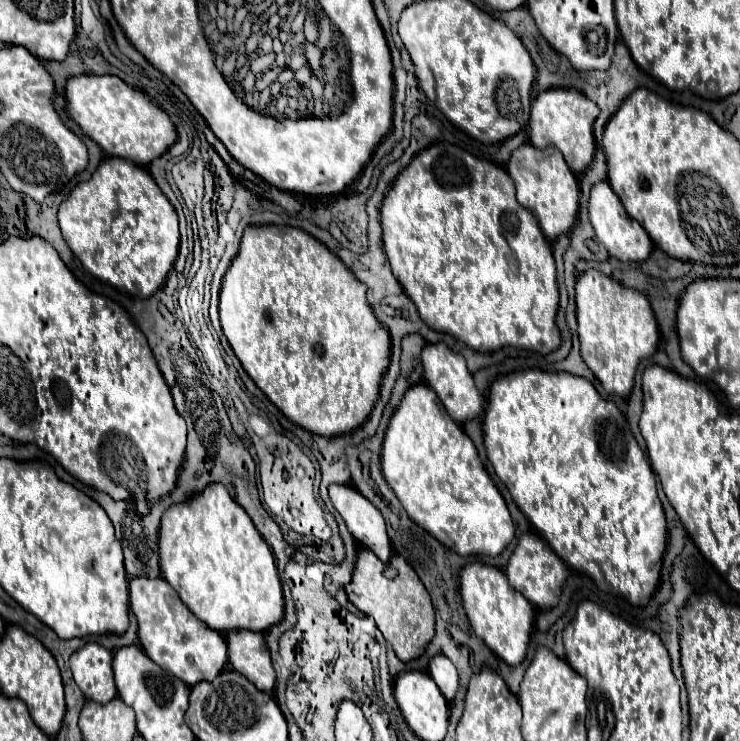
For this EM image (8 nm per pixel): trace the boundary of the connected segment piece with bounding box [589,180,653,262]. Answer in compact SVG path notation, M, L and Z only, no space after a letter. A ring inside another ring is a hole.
M607 180L603 182L597 182L593 188L591 188L591 198L589 198L589 220L591 220L591 226L597 234L597 240L607 248L607 252L617 258L617 260L635 260L635 262L643 262L651 248L653 248L653 242L649 240L647 232L641 228L641 224L637 224L623 208L621 200L617 198L617 194L613 192L613 188L609 186Z

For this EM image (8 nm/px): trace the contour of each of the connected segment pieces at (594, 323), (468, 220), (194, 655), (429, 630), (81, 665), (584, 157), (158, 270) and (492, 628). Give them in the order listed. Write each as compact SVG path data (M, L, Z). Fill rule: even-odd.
M585 270L579 274L575 292L581 358L609 394L627 398L633 388L633 376L639 360L655 354L659 342L659 330L649 300L637 290L625 288L597 270Z
M447 142L431 144L429 148L415 154L413 160L409 162L409 166L403 168L399 172L399 176L395 178L395 182L391 184L387 196L381 204L381 228L383 228L383 250L389 258L389 264L391 264L391 270L395 274L395 278L399 280L399 284L403 286L407 296L417 306L421 318L433 330L447 332L447 334L459 338L463 344L467 344L469 348L473 348L477 352L495 352L503 346L517 346L517 348L535 350L539 354L549 354L549 352L559 348L561 336L559 336L559 330L555 326L559 294L557 294L555 260L553 260L551 244L545 238L545 234L541 232L541 228L537 224L537 218L517 202L515 184L513 184L511 176L501 166L491 164L491 162L481 160L481 158L475 158L475 156L467 154L465 150L461 150L459 146L453 146L453 144L447 144Z
M137 576L129 580L131 612L139 624L139 644L145 654L179 680L193 686L197 680L211 680L227 664L225 640L219 632L197 620L179 600L177 592L163 578Z
M361 548L353 566L353 578L349 584L345 584L345 594L355 608L359 608L365 616L375 618L377 628L391 644L399 660L409 662L421 656L425 646L431 642L435 634L435 614L431 598L423 582L405 560L397 558L393 560L393 568L389 568L371 550Z
M89 642L71 654L69 664L77 686L89 700L105 704L117 696L109 650Z
M549 88L541 92L531 104L529 118L529 140L535 148L555 146L565 156L565 162L575 174L581 174L593 160L595 138L593 138L593 122L599 114L599 108L579 90L575 88Z
M105 158L89 180L79 182L71 190L67 200L59 206L59 228L67 246L87 272L99 276L115 288L139 294L143 298L153 296L153 292L161 288L179 250L179 224L175 208L159 190L151 174L125 158Z
M483 562L467 564L461 570L459 594L473 632L509 666L517 666L527 654L529 634L535 616L533 606L517 590L509 586L505 574L499 568L487 566Z

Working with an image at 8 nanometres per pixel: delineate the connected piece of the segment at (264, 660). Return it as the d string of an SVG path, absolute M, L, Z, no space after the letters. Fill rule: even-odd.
M231 630L227 634L227 648L233 670L241 672L263 692L271 692L275 688L275 672L265 644L265 634L251 630Z

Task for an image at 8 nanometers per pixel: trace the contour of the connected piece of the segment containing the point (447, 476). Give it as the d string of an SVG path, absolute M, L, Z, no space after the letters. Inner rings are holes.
M417 384L405 392L385 432L381 472L409 518L461 556L497 556L515 534L509 508L483 468L477 448L441 406L437 394Z

